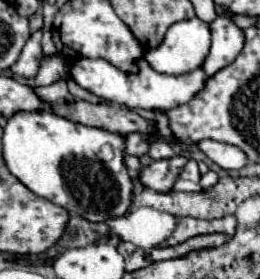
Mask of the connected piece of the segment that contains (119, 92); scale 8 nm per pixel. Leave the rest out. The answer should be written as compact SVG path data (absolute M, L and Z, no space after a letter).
M79 58L79 60L71 62L69 74L81 88L89 90L103 100L119 102L125 108L143 108L143 110L177 108L177 106L189 102L201 90L201 86L207 80L207 76L201 68L191 72L191 74L183 74L183 76L159 74L143 58L139 60L139 74L131 74L131 76L117 70L115 66L111 66L105 60L89 60L89 58Z

